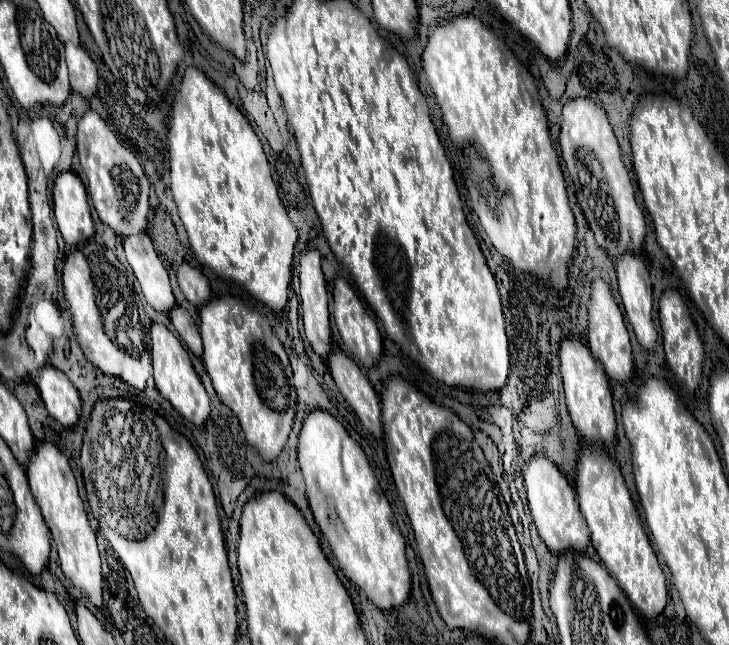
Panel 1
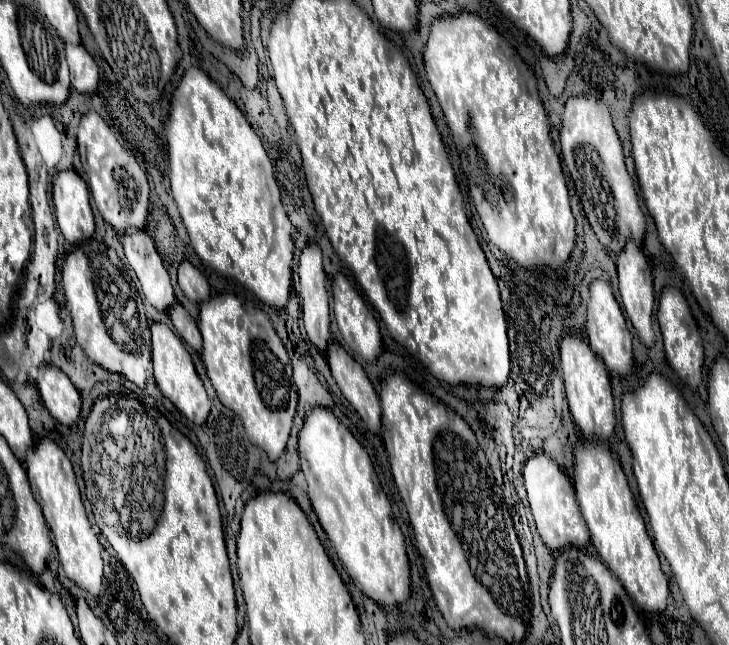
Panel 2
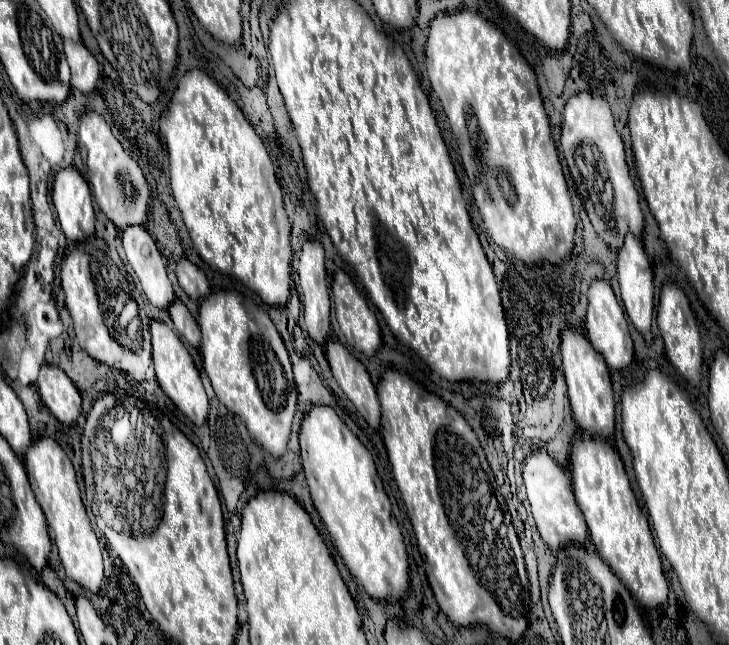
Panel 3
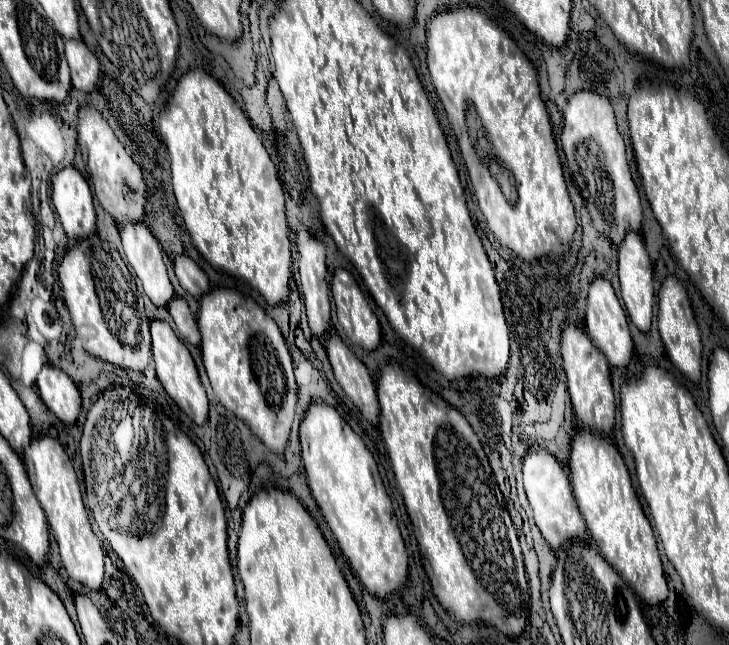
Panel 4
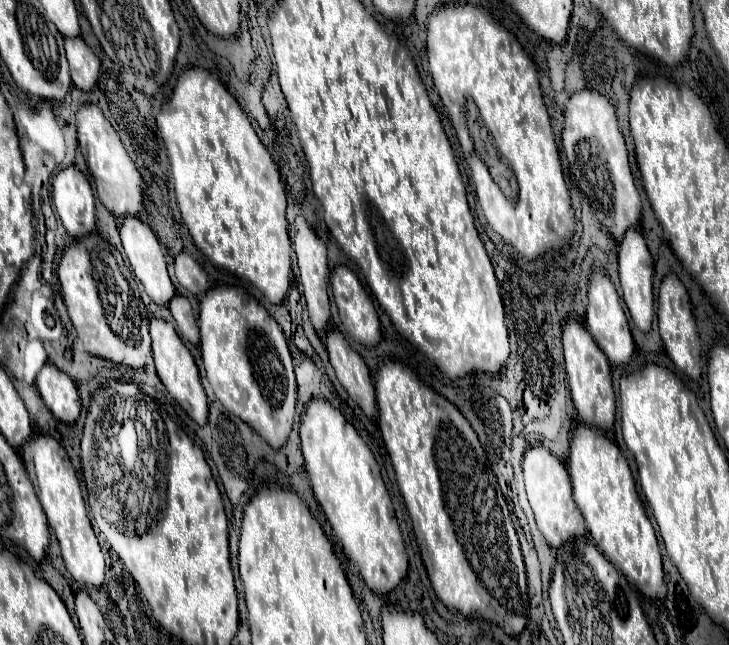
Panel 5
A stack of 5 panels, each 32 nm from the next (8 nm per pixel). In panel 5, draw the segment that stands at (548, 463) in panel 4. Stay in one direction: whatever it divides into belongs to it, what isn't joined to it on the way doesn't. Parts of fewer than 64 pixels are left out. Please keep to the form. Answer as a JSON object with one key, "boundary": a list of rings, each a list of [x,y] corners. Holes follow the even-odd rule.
{"boundary":[[[536,444],[524,454],[522,470],[524,470],[526,494],[528,494],[530,506],[534,510],[536,526],[540,528],[540,532],[546,538],[546,542],[550,544],[550,548],[558,548],[569,538],[584,536],[586,524],[582,520],[582,514],[578,512],[578,506],[574,504],[572,482],[570,482],[566,466],[548,448],[544,448],[542,444]]]}

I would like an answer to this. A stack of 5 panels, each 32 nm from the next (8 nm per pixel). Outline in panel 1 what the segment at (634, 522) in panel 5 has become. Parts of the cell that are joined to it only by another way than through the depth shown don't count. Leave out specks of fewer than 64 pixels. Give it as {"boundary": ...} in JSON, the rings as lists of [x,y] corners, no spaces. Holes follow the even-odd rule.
{"boundary":[[[600,448],[580,450],[578,472],[576,472],[576,494],[578,494],[580,510],[590,528],[592,546],[602,558],[602,564],[606,566],[610,576],[614,576],[614,580],[618,582],[622,592],[628,596],[632,606],[648,622],[656,620],[656,616],[662,614],[668,600],[666,578],[650,546],[650,540],[642,528],[638,510],[630,498],[630,492],[624,484],[620,468],[610,460],[610,456],[604,450]]]}

